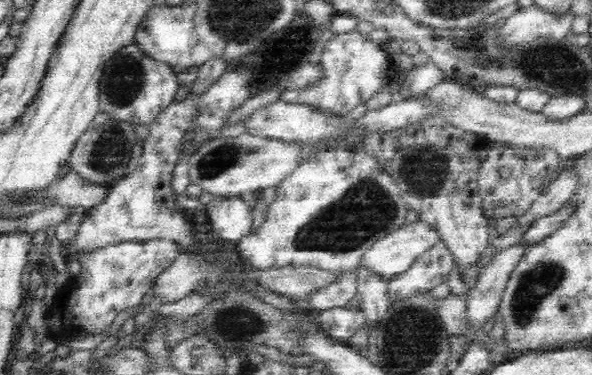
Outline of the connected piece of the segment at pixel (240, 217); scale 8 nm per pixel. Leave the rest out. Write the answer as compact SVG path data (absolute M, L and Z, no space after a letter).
M218 195L207 205L206 212L208 225L217 239L239 242L253 232L252 208L241 196Z

